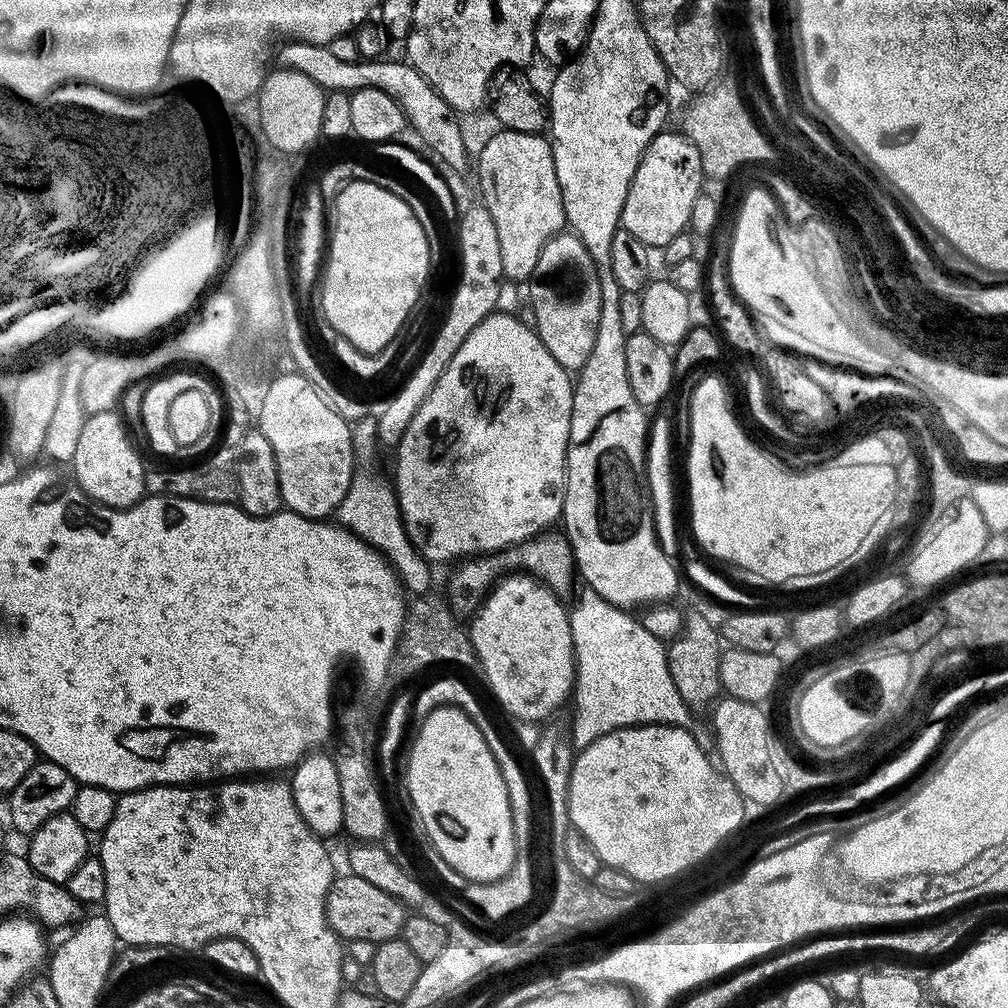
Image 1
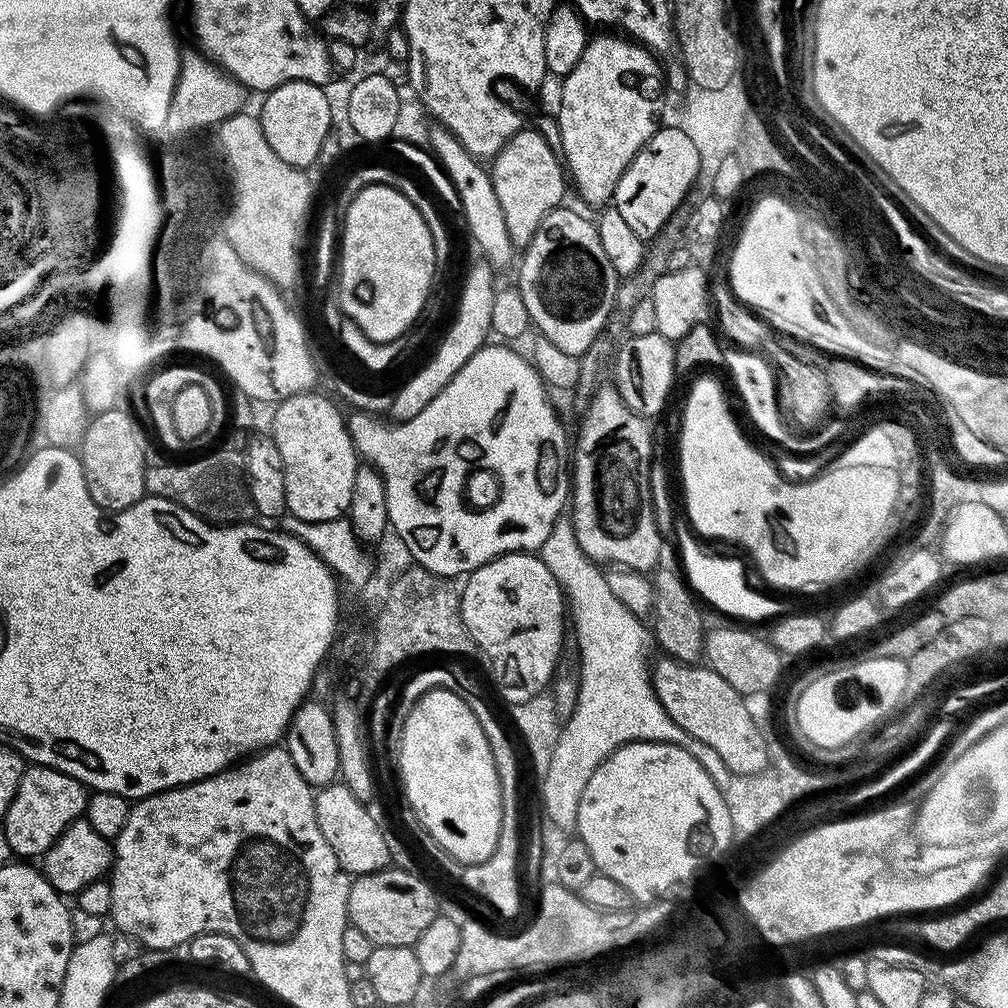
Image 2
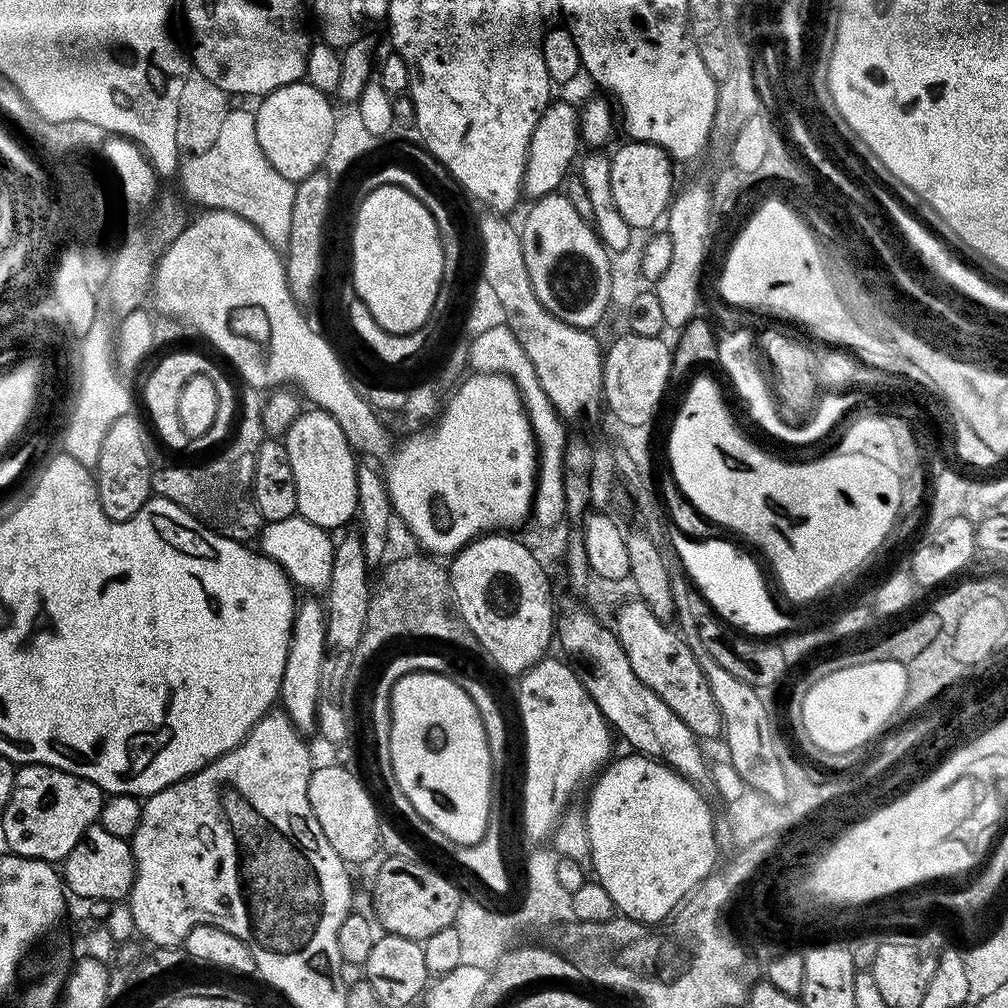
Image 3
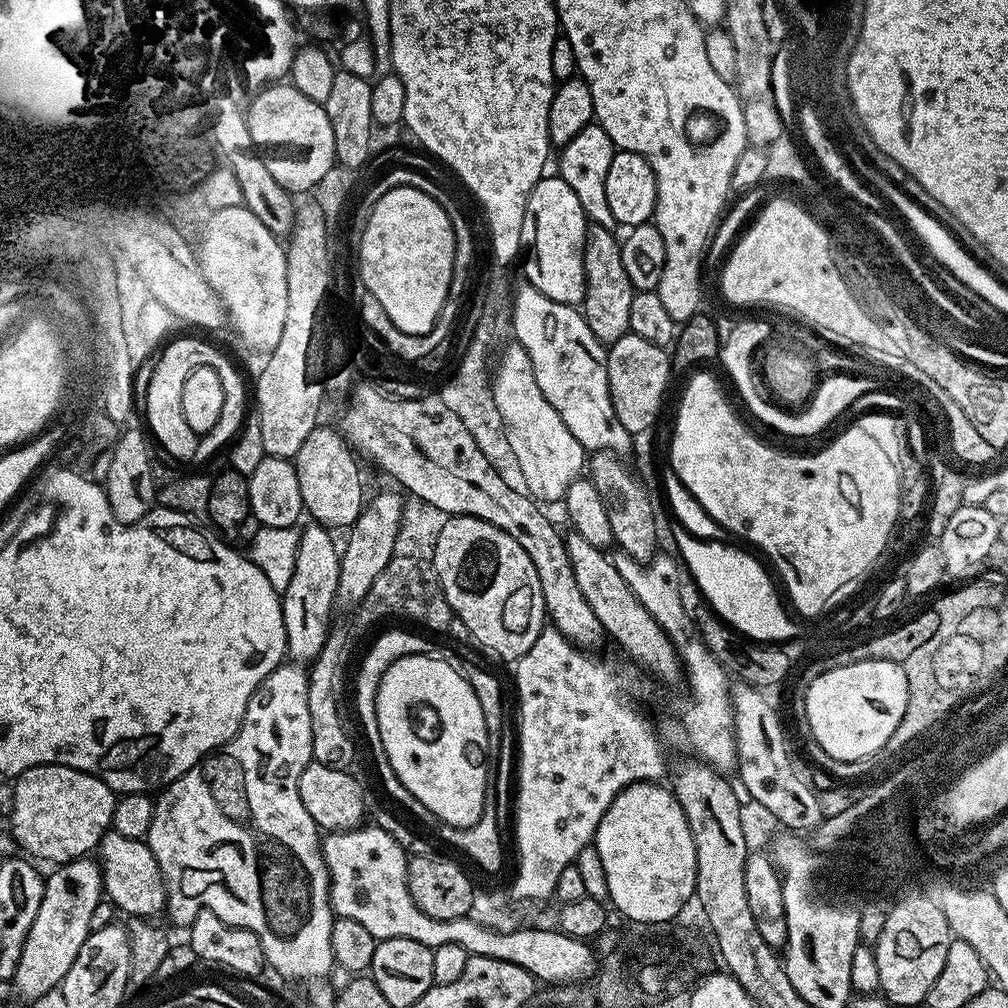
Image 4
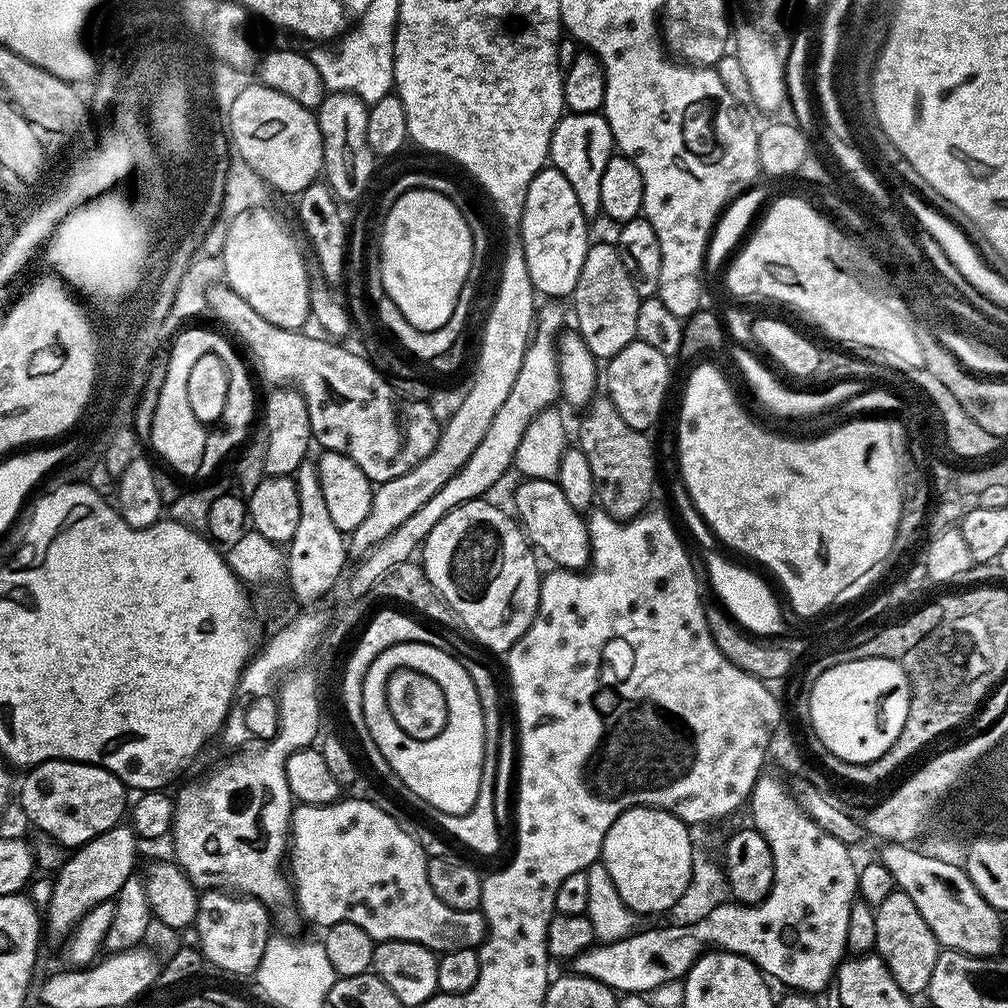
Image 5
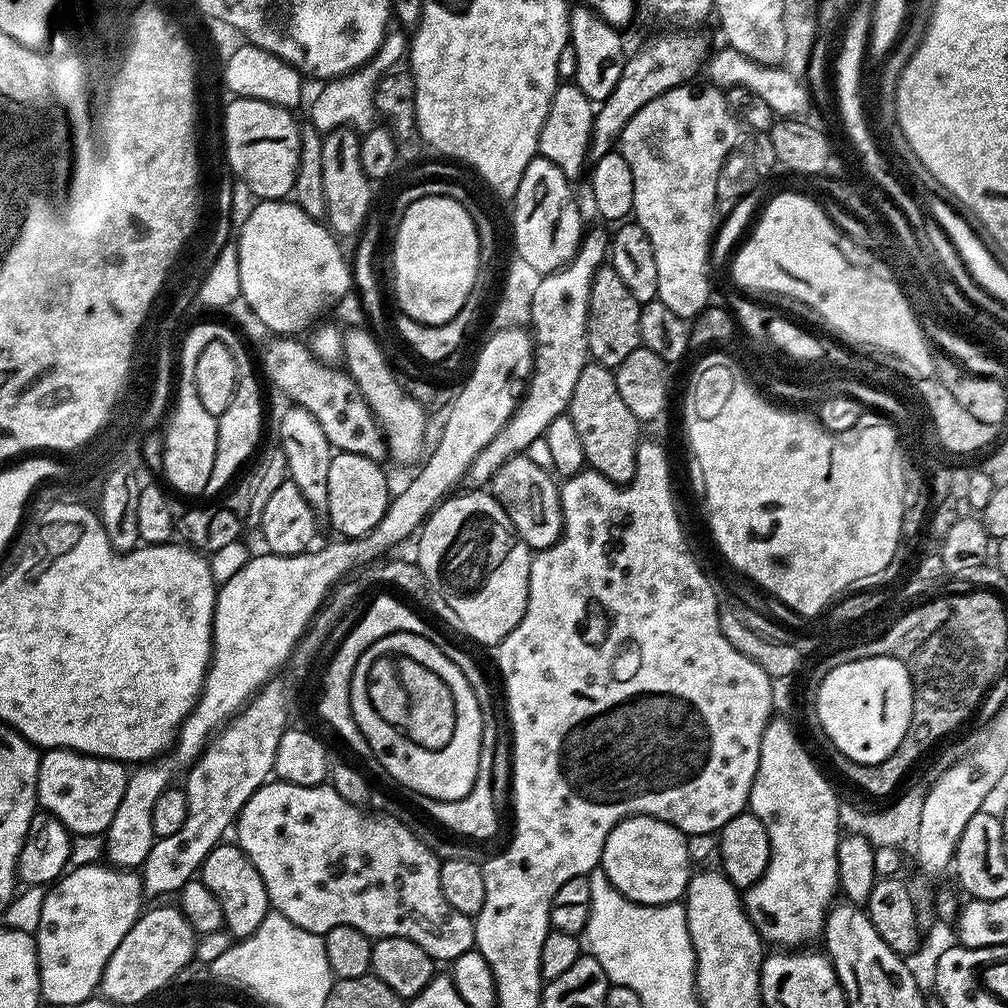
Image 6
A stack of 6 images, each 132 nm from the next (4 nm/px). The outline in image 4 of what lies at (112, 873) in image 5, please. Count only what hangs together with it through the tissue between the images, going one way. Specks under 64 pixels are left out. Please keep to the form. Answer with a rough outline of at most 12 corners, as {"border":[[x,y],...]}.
{"border":[[95,859],[47,873],[15,991],[63,985],[104,896]]}

